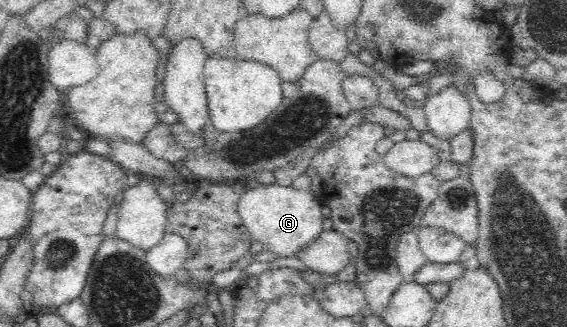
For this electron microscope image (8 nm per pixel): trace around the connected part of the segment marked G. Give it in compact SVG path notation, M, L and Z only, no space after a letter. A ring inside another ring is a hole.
M259 181L258 186L245 190L240 196L238 215L244 221L252 242L262 243L264 251L276 255L276 258L297 258L297 254L324 231L320 201L311 191L296 189L291 185L265 185Z

